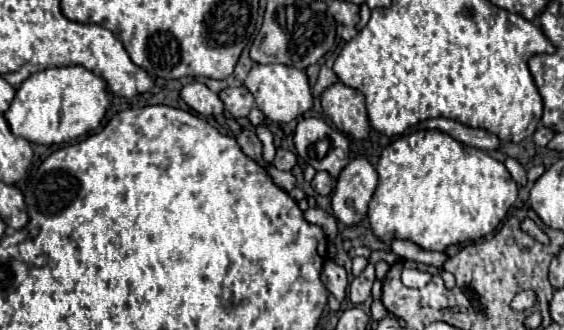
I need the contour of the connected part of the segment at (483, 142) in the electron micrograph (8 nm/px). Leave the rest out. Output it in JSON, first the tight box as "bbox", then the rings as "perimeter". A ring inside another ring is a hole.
{"bbox":[416,118,500,150],"perimeter":[[[430,118],[420,122],[416,128],[426,128],[426,130],[440,130],[444,134],[450,134],[454,140],[474,146],[474,148],[482,148],[482,150],[496,150],[500,146],[498,136],[486,132],[486,130],[478,130],[478,128],[470,128],[464,126],[460,122],[448,120],[448,118]]]}

